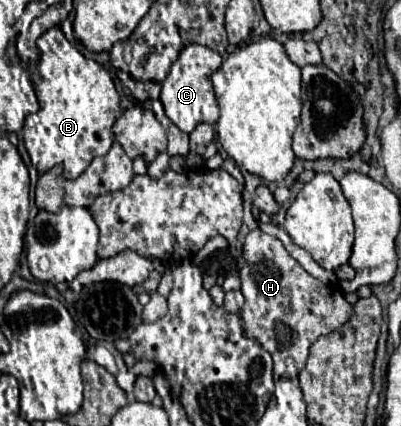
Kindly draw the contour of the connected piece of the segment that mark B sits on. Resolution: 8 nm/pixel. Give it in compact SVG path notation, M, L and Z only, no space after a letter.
M60 27L48 29L36 43L40 49L40 63L32 82L40 111L26 117L22 140L38 173L62 163L64 177L76 179L94 157L106 155L112 147L112 125L122 113L120 95L108 71L72 47Z

